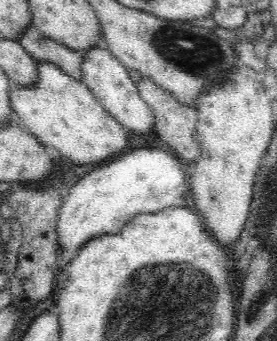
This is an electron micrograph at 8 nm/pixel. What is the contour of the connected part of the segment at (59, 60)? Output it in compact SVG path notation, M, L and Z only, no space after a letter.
M33 24L23 32L18 42L38 62L53 63L73 79L82 81L81 62L86 56L85 50L73 50L57 43L54 39L41 33Z

